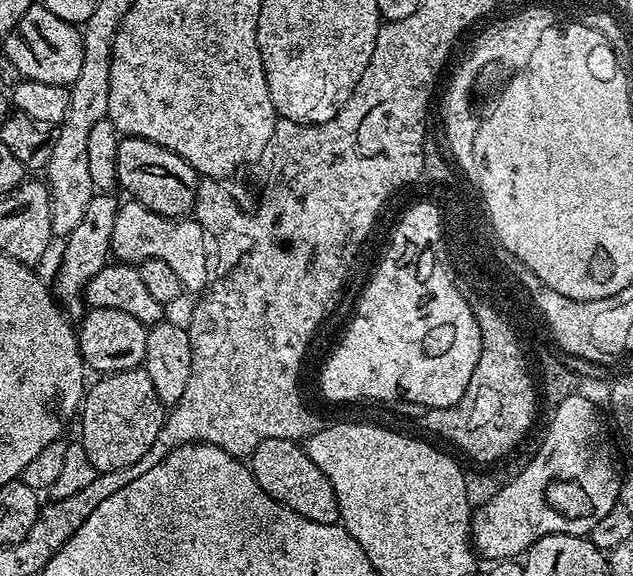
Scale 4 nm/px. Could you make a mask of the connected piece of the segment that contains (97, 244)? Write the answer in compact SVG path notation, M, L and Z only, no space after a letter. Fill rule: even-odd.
M109 192L94 193L91 204L87 204L87 212L83 216L83 220L79 220L79 224L75 226L71 233L66 235L64 241L66 244L61 256L62 264L57 270L55 284L52 283L51 290L57 304L75 320L80 319L85 312L84 286L103 269L111 258L111 232L115 228L115 220L117 219L117 211L119 209L118 199L113 199L113 196L114 195Z

